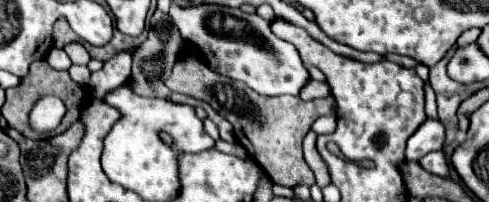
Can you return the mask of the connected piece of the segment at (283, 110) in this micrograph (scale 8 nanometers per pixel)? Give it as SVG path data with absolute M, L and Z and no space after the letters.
M184 56L178 58L172 76L168 78L168 88L172 92L188 94L192 98L208 102L220 116L224 116L234 126L236 140L248 150L248 154L262 166L262 170L280 186L298 186L298 184L284 184L280 180L300 180L302 184L314 184L314 174L310 166L302 158L302 138L308 134L310 126L316 118L334 114L334 100L322 98L304 102L300 96L276 96L264 98L252 92L244 84L236 84L222 74L212 72L200 58Z

